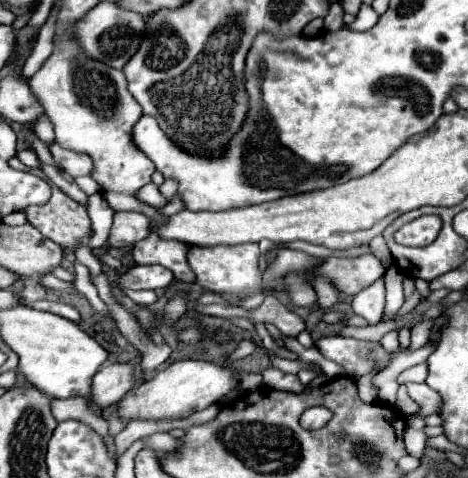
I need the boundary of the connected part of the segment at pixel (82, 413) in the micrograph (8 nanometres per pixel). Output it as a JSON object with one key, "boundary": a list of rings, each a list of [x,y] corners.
{"boundary":[[[73,397],[73,399],[51,399],[51,411],[55,415],[57,421],[65,421],[65,419],[79,419],[83,423],[87,423],[91,429],[95,429],[101,437],[105,447],[109,449],[111,455],[115,455],[117,447],[115,447],[115,439],[113,435],[109,435],[107,429],[107,421],[99,415],[95,415],[95,411],[91,409],[91,403],[85,397]]]}

